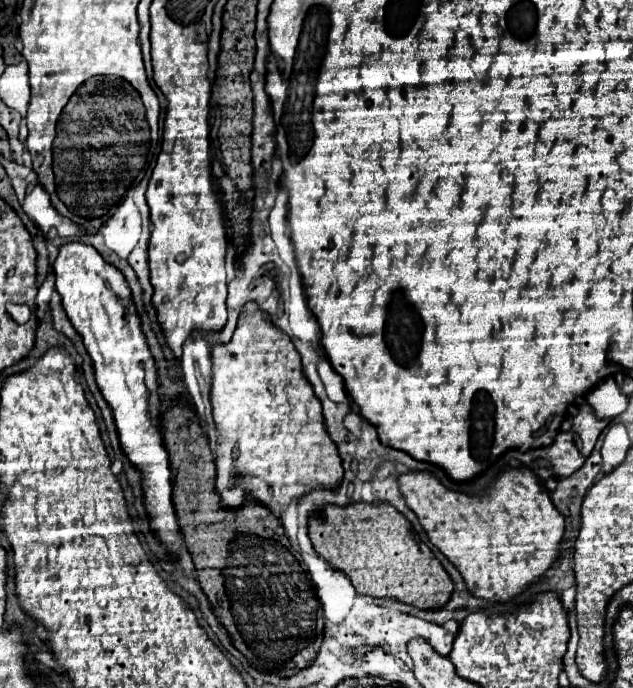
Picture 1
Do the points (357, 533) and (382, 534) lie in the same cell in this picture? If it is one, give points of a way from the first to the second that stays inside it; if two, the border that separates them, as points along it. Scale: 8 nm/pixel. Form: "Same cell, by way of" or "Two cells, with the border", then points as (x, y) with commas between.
Same cell, by way of (369, 535)

